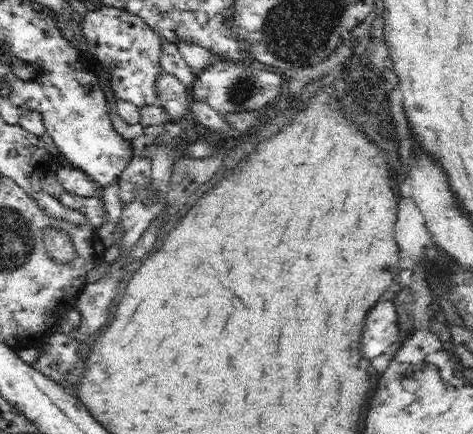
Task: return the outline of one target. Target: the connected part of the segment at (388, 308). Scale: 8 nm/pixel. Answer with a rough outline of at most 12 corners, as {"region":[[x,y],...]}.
{"region":[[392,300],[377,304],[365,324],[361,352],[381,356],[399,340]]}

